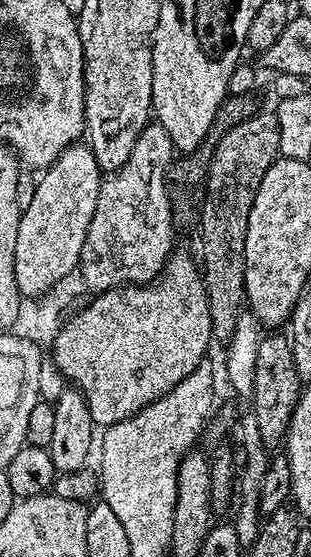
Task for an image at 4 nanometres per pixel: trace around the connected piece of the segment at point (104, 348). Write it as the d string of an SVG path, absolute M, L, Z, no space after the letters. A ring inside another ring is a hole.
M180 249L173 250L168 256L168 264L166 264L159 275L152 280L151 283L142 283L139 285L129 285L126 287L112 287L109 291L101 291L95 298L89 298L67 320L64 326L57 333L56 339L50 344L50 358L56 363L61 374L71 386L79 389L86 399L86 405L90 409L90 417L93 424L99 425L101 428L114 425L118 421L126 421L132 416L137 415L147 403L153 403L158 397L162 397L170 389L174 389L174 385L178 385L178 381L182 381L190 373L194 373L194 369L198 364L205 362L208 346L213 346L212 338L212 322L210 321L210 301L206 297L206 285L201 268L198 266L197 260L192 259L186 252Z

